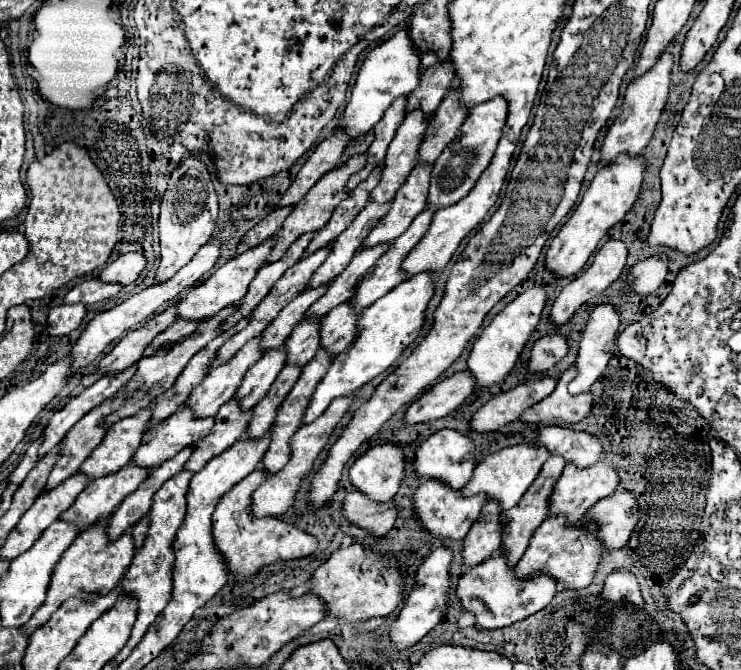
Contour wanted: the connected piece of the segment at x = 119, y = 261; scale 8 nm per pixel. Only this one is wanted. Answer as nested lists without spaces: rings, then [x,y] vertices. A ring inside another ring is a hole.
[[[128,252],[118,256],[108,266],[104,266],[98,278],[104,282],[118,282],[126,286],[126,284],[132,284],[140,276],[144,266],[146,266],[146,258],[140,252]]]

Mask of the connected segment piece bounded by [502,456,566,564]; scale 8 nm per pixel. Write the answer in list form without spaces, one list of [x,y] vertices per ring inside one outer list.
[[[550,456],[544,462],[542,472],[534,480],[534,484],[522,496],[522,500],[514,508],[510,508],[502,514],[502,520],[504,520],[502,546],[504,546],[504,554],[508,556],[510,564],[518,564],[518,560],[522,558],[522,552],[526,552],[526,544],[530,544],[530,536],[534,536],[534,532],[538,530],[538,524],[542,524],[546,520],[546,508],[550,508],[548,506],[550,504],[550,492],[554,492],[554,484],[556,484],[558,476],[562,474],[564,466],[566,466],[566,460],[562,460],[562,456]]]

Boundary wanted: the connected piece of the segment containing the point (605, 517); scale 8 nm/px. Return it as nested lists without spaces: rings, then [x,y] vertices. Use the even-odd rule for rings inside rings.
[[[630,490],[614,492],[608,498],[602,498],[588,512],[598,524],[606,550],[622,548],[638,524],[638,506],[636,496]]]

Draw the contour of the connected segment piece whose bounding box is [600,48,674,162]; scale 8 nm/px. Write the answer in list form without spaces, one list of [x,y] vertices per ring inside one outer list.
[[[666,48],[658,56],[656,64],[648,72],[644,72],[632,84],[628,84],[624,106],[622,106],[622,114],[620,114],[620,118],[616,118],[612,122],[612,126],[608,128],[608,136],[602,142],[602,158],[600,158],[602,162],[612,162],[618,156],[618,152],[620,154],[622,152],[638,154],[652,140],[654,128],[656,128],[656,124],[660,120],[660,114],[664,110],[664,104],[666,104],[666,98],[668,98],[668,92],[670,92],[670,70],[672,70],[672,64],[674,64],[674,56],[672,56],[670,48]]]

